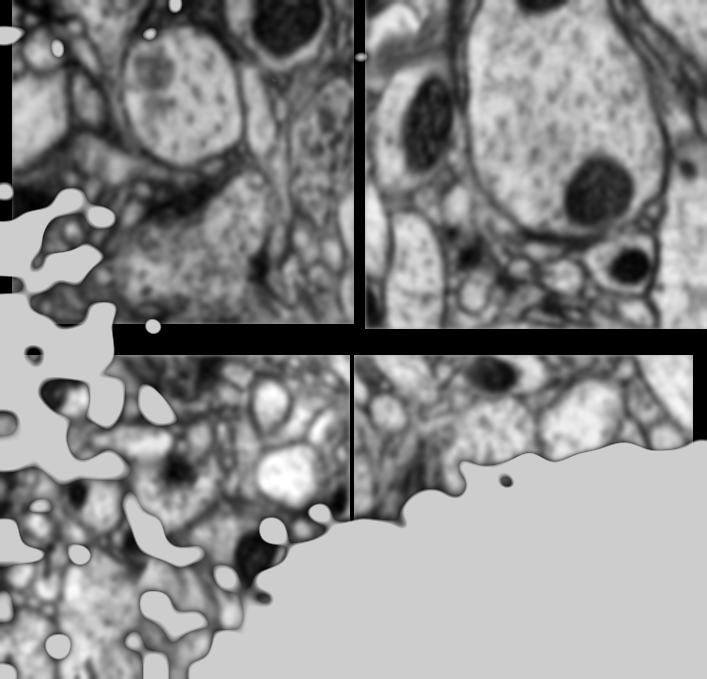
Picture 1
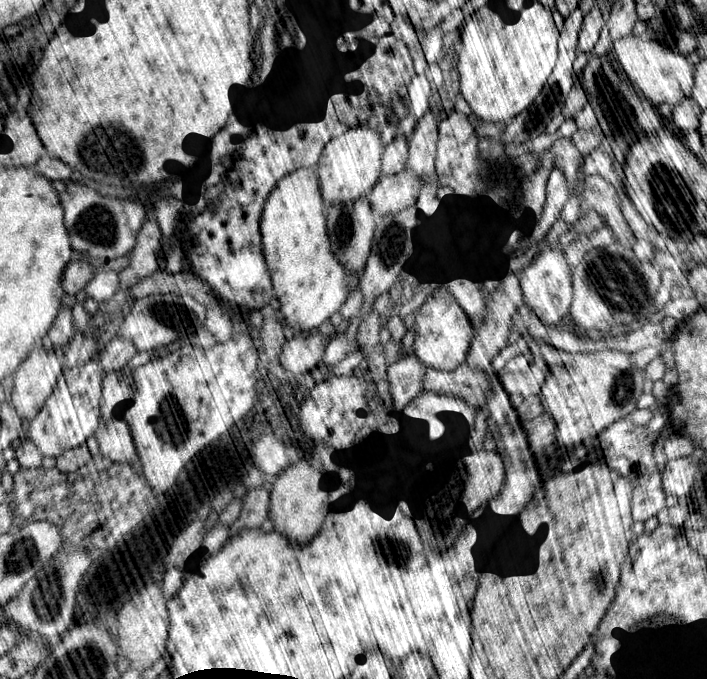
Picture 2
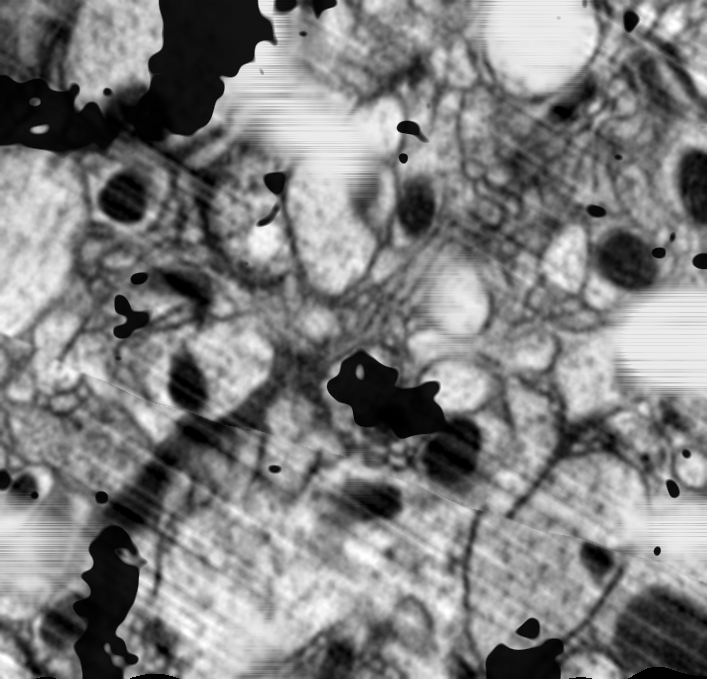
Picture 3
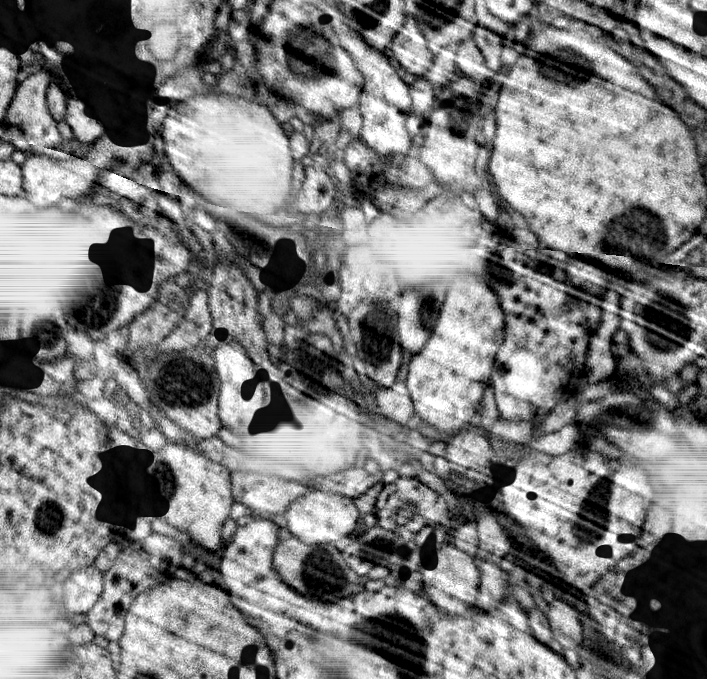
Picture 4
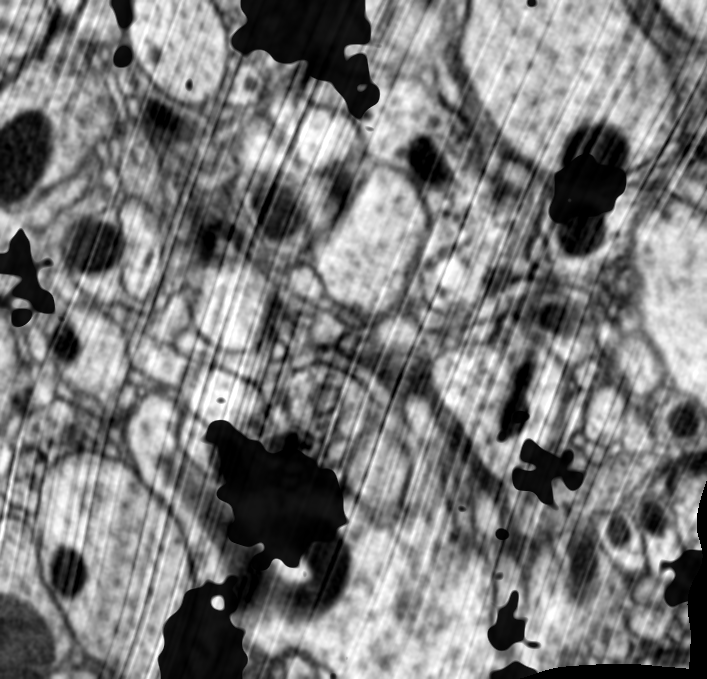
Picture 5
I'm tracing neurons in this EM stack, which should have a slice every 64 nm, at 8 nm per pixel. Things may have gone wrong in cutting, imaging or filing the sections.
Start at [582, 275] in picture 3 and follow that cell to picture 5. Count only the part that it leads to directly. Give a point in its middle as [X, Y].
[144, 243]

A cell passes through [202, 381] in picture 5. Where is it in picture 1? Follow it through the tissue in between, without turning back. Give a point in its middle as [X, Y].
[293, 476]

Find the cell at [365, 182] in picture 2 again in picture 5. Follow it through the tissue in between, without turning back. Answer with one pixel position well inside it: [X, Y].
[326, 141]

